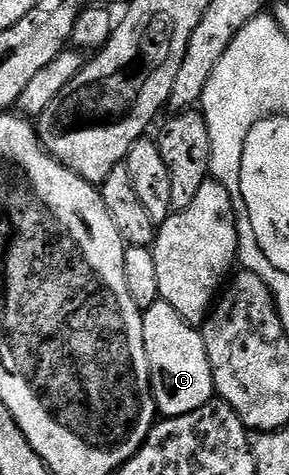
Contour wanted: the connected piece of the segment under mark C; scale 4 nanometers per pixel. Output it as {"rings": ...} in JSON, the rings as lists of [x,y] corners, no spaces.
{"rings":[[[162,300],[152,304],[142,311],[143,316],[143,344],[147,353],[147,363],[151,369],[151,396],[155,400],[155,409],[163,418],[177,418],[191,412],[197,412],[202,406],[216,397],[215,381],[209,364],[209,356],[205,352],[203,335],[196,327],[188,325],[169,308],[169,304]]]}

